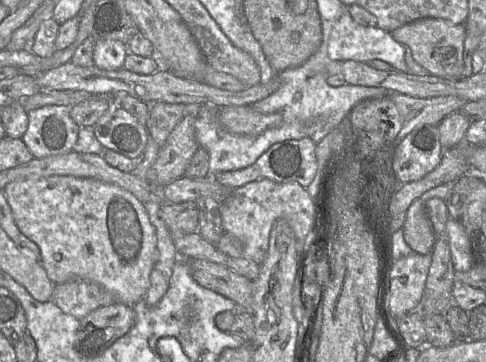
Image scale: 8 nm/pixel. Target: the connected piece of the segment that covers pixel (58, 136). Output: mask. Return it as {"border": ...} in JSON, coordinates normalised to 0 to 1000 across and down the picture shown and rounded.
{"border":[[[99,290],[58,309],[58,354],[43,384],[70,436],[150,417],[165,354],[146,326],[142,298]]]}

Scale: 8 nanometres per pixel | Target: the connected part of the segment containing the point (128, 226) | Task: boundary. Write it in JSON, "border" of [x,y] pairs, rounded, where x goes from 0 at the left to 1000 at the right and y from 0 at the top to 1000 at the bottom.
{"border":[[[121,483],[23,503],[8,533],[35,627],[80,682],[82,724],[111,785],[154,771],[193,779],[224,804],[239,834],[265,845],[298,823],[323,715],[323,655],[298,572],[272,533],[200,494]]]}

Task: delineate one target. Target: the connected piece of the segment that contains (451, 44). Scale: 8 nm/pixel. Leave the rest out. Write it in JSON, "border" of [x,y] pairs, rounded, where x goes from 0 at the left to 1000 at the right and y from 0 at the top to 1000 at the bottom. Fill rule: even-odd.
{"border":[[[874,50],[817,77],[805,88],[805,97],[819,119],[842,130],[856,174],[885,207],[918,221],[953,215],[957,69],[934,66],[912,52]]]}

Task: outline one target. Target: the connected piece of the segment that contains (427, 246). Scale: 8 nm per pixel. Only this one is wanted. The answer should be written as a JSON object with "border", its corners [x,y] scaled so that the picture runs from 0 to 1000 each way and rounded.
{"border":[[[860,547],[846,561],[827,627],[835,669],[852,696],[862,702],[887,696],[897,666],[897,646],[879,594],[874,558]]]}

